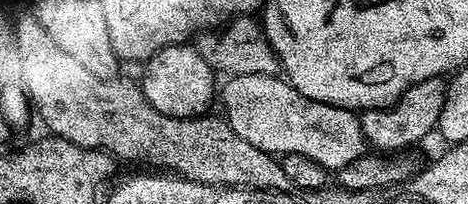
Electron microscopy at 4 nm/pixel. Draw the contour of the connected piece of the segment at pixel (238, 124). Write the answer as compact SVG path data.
M241 74L227 82L224 88L227 122L242 139L261 151L280 156L308 156L332 172L341 170L367 151L361 117L355 111L314 101L275 75Z

